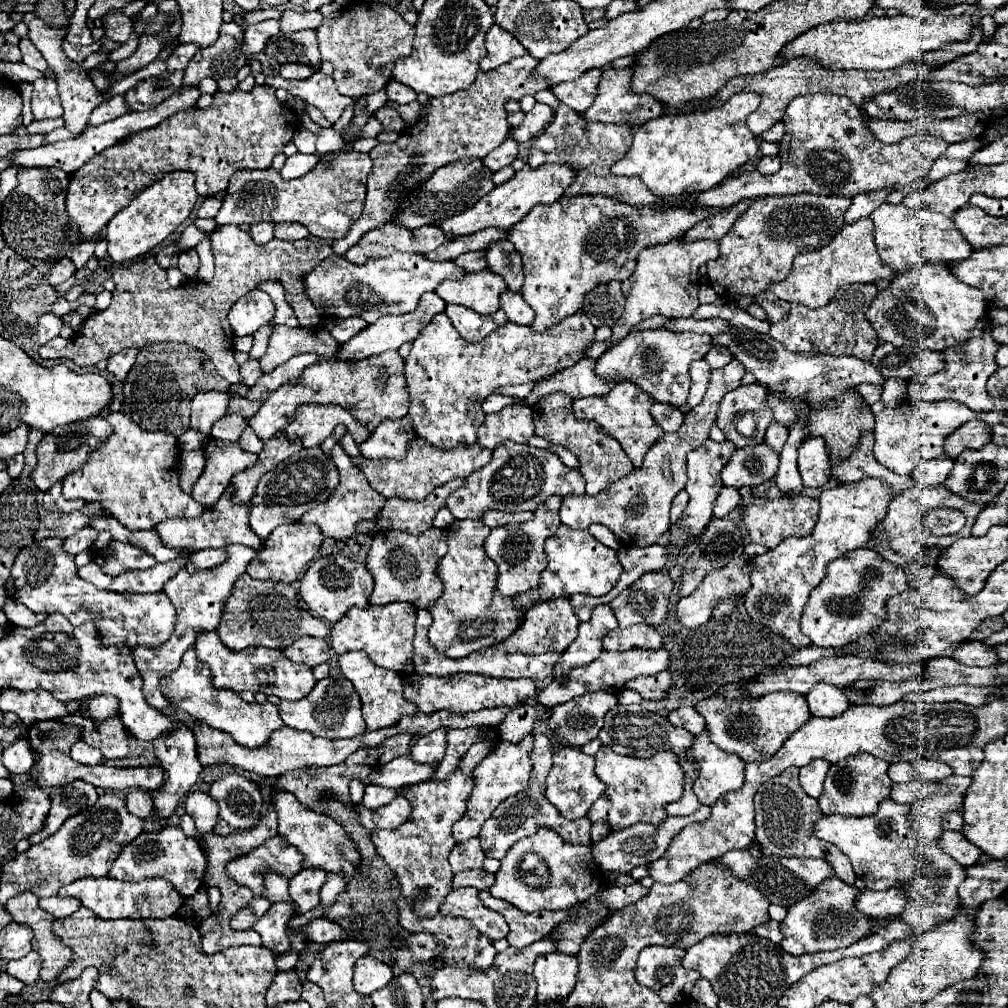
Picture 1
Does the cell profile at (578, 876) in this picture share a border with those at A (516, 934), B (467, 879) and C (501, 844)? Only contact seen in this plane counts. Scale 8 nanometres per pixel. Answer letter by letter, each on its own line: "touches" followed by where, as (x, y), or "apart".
A: touches (533, 911)
B: touches (493, 882)
C: touches (548, 829)

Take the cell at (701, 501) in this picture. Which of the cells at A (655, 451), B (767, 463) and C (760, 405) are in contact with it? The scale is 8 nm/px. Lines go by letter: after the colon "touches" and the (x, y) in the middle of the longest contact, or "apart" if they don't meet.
A: touches (686, 462)
B: touches (723, 467)
C: touches (732, 442)

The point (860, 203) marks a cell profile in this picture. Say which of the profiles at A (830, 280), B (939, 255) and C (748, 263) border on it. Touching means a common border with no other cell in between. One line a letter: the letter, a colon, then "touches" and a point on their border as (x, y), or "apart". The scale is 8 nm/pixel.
A: touches (856, 220)
B: touches (876, 208)
C: touches (845, 211)

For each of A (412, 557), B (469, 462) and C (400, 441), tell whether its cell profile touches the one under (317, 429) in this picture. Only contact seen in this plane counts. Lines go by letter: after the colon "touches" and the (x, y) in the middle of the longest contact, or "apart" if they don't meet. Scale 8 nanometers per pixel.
A: apart
B: touches (352, 437)
C: touches (365, 439)

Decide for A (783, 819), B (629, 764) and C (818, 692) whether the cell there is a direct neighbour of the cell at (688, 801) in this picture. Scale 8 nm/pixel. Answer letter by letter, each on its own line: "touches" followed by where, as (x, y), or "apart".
A: apart
B: touches (676, 800)
C: apart

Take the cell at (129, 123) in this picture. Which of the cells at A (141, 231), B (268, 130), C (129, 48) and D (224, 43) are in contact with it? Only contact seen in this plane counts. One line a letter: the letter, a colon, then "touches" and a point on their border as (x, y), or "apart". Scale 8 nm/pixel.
A: apart
B: touches (131, 135)
C: apart
D: touches (189, 86)

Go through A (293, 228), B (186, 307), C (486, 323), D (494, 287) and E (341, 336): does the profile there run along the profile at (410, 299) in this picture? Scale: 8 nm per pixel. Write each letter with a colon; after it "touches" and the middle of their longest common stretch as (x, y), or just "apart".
A: apart
B: touches (302, 287)
C: apart
D: touches (450, 280)
E: touches (348, 317)

